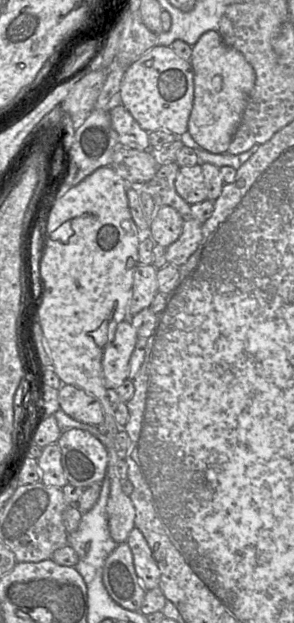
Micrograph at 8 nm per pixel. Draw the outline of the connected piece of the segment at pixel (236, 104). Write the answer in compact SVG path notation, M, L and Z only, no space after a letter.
M218 31L205 32L192 47L190 64L194 72L193 107L188 120L187 140L192 139L198 146L213 154L223 154L241 122L250 92L255 84L255 72L245 57L236 49L227 46Z

